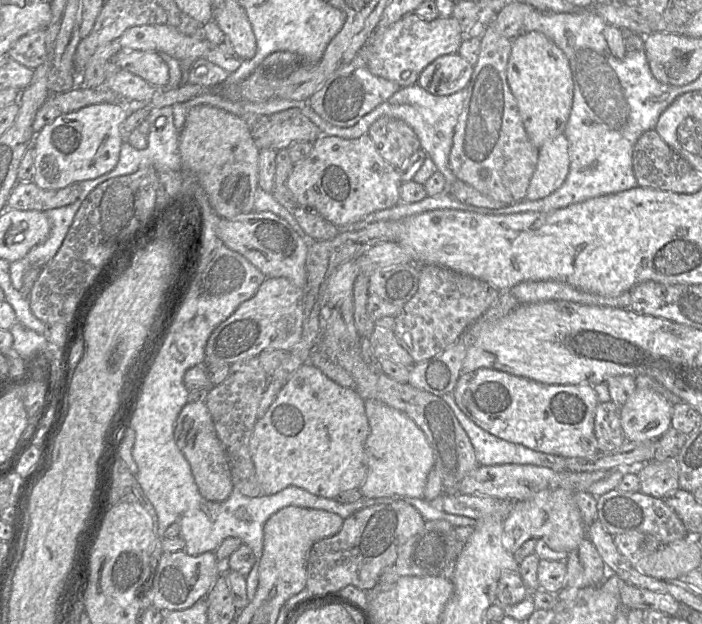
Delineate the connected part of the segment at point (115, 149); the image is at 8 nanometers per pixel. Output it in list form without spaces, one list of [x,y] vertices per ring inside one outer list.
[[[107,102],[62,113],[35,135],[32,182],[41,189],[58,190],[110,172],[119,160],[122,145],[119,128],[127,116],[126,107]]]

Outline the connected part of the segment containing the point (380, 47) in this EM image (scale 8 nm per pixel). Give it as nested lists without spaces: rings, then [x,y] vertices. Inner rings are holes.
[[[410,13],[387,27],[379,36],[373,33],[360,53],[372,74],[407,87],[417,84],[421,72],[435,59],[457,53],[464,38],[458,21],[452,16],[426,21]]]

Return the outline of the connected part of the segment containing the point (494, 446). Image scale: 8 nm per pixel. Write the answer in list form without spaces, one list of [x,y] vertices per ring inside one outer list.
[[[452,393],[442,399],[449,405],[467,433],[479,465],[521,464],[546,467],[556,472],[571,472],[565,469],[566,459],[546,454],[498,438],[475,424],[457,405]]]

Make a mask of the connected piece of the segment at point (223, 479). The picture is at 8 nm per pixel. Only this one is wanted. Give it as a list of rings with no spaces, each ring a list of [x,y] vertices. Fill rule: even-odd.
[[[188,402],[182,408],[175,423],[174,440],[190,464],[200,494],[209,501],[226,500],[234,488],[229,459],[205,402]]]

